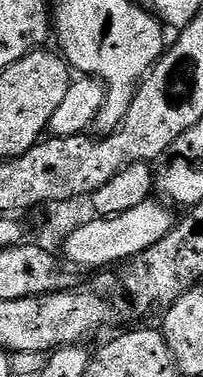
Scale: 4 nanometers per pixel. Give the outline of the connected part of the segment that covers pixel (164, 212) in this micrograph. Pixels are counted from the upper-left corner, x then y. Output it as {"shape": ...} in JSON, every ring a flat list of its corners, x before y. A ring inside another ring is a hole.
{"shape":[[152,199,130,211,124,211,122,215,98,216,95,221,69,235,63,245,62,256,67,256,73,264,80,265,83,269,103,269,106,265,118,266,126,263,131,258,149,251,153,243,161,243,161,239,169,235,177,220,176,214,173,215,170,211,172,212,162,200]]}

